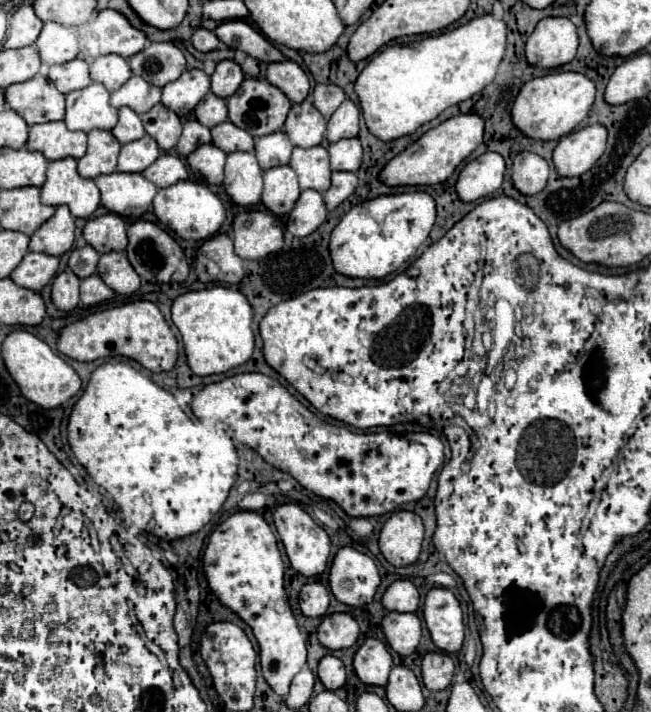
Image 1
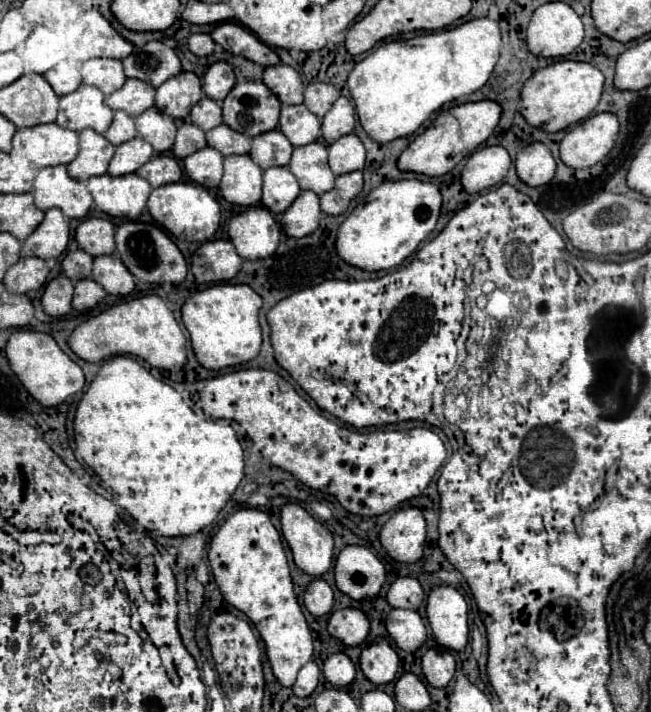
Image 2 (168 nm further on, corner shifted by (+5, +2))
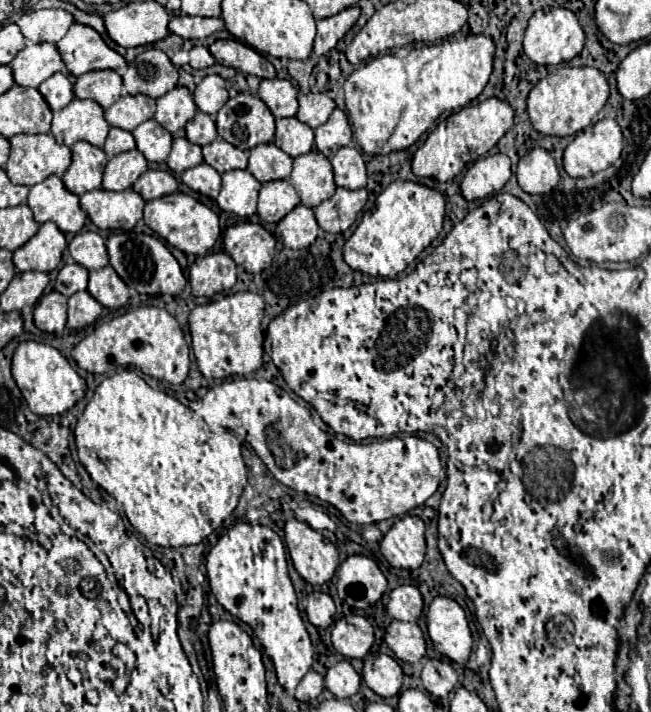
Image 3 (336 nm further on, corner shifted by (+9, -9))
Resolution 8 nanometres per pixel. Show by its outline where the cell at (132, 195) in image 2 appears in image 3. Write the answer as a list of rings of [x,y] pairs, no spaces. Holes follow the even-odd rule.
[[[91,190],[79,196],[79,204],[101,230],[131,230],[143,218],[143,200],[133,190]]]

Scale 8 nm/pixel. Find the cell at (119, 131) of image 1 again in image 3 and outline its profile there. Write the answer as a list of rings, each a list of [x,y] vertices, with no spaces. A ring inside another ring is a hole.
[[[111,128],[109,136],[103,144],[103,152],[107,158],[121,154],[121,152],[127,152],[127,150],[133,150],[133,148],[135,148],[135,140],[133,140],[131,132],[121,130],[121,128]]]

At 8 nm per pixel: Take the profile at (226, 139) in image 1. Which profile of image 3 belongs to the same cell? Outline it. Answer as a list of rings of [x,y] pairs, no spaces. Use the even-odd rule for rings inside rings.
[[[215,140],[207,146],[203,146],[203,160],[219,174],[225,174],[229,170],[247,168],[247,152],[227,144],[223,140]]]

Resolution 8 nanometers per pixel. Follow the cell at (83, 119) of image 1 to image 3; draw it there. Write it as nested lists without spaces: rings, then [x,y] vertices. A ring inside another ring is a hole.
[[[73,98],[63,110],[53,116],[51,136],[57,144],[71,146],[75,142],[87,142],[97,148],[103,146],[109,132],[103,108],[93,100]]]

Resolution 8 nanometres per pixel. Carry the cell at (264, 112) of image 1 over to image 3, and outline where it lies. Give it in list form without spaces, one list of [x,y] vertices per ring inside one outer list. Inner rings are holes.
[[[251,94],[229,98],[225,108],[217,112],[215,126],[219,138],[241,150],[251,150],[273,140],[275,124],[265,104]]]

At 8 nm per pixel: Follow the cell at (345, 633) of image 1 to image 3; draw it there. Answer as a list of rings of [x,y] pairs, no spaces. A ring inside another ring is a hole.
[[[351,614],[335,622],[331,640],[335,650],[345,658],[365,658],[375,642],[375,634],[367,618]]]

